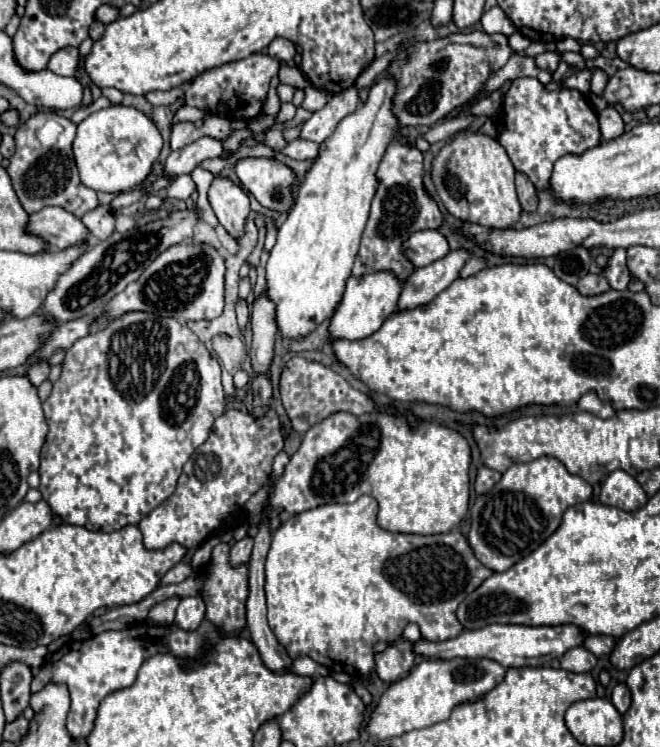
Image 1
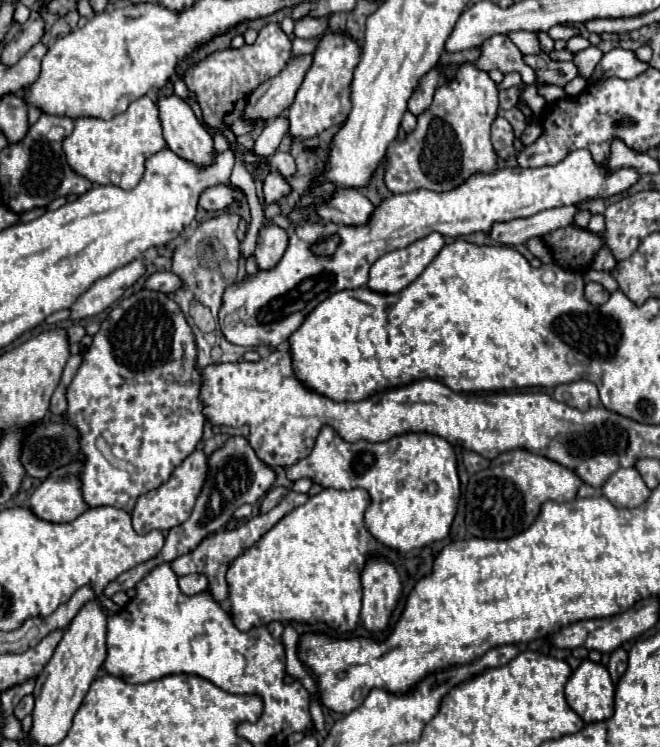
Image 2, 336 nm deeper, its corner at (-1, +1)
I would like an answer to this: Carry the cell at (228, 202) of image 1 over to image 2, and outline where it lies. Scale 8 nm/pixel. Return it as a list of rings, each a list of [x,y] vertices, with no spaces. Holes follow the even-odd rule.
[[[176,94],[160,96],[156,106],[168,148],[190,162],[202,166],[210,164],[214,156],[214,144],[192,108]]]

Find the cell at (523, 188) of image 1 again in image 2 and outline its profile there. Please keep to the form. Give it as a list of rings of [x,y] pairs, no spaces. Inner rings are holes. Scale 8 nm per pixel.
[[[498,116],[492,124],[492,146],[498,152],[500,158],[508,158],[510,154],[514,154],[514,132],[512,126],[508,124],[506,118]]]

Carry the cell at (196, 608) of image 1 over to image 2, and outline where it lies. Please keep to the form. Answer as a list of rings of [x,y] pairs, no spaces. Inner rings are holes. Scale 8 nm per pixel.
[[[186,574],[186,576],[180,576],[178,578],[178,584],[180,584],[180,590],[188,596],[192,594],[200,594],[208,588],[208,580],[204,578],[204,574]]]

